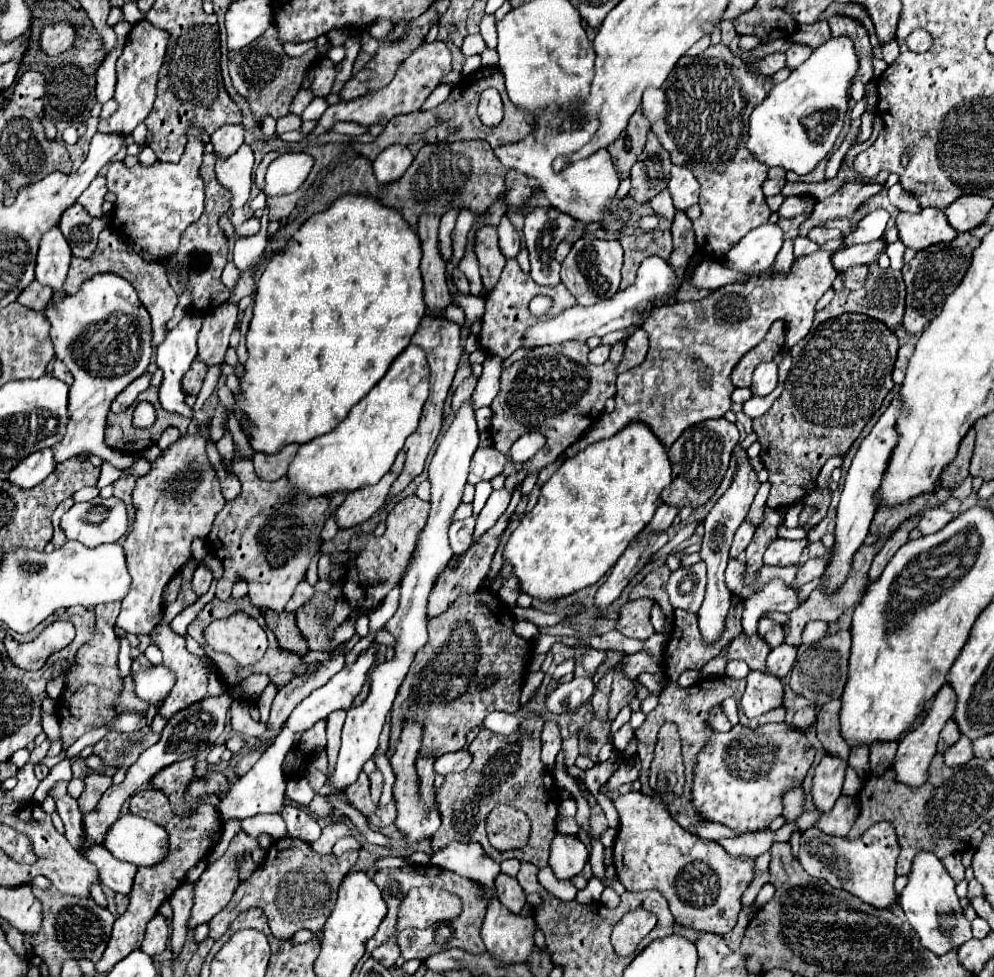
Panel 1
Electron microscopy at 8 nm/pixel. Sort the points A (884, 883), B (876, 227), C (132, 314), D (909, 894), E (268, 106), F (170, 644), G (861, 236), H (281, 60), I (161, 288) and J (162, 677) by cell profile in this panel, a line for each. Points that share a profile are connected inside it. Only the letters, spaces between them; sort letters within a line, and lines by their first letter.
A
B G
C
D
E H
F
I
J

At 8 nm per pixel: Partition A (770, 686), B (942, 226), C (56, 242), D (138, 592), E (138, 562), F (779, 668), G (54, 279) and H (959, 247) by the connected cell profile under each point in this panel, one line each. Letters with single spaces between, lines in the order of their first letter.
A
B
C G
D E
F
H

